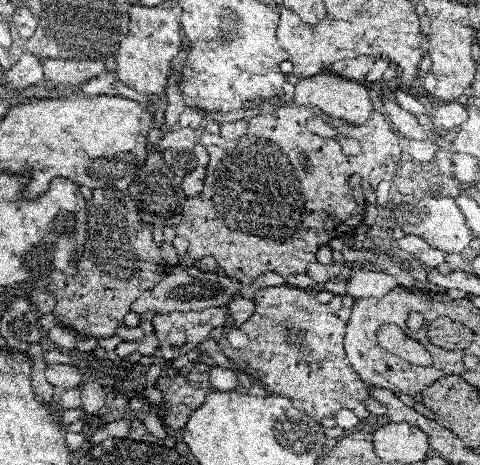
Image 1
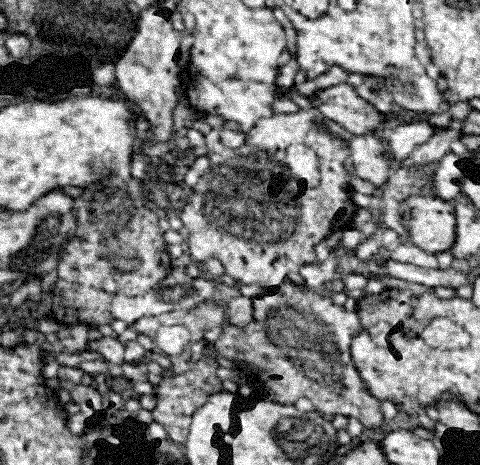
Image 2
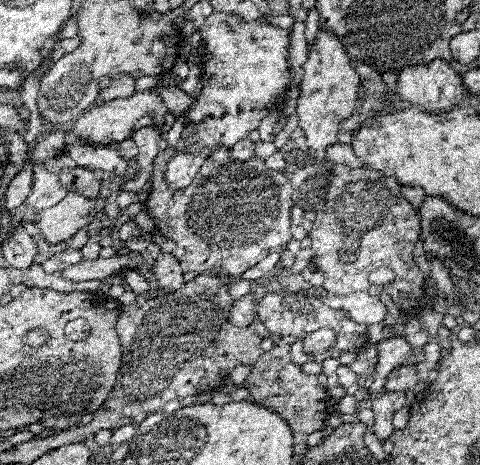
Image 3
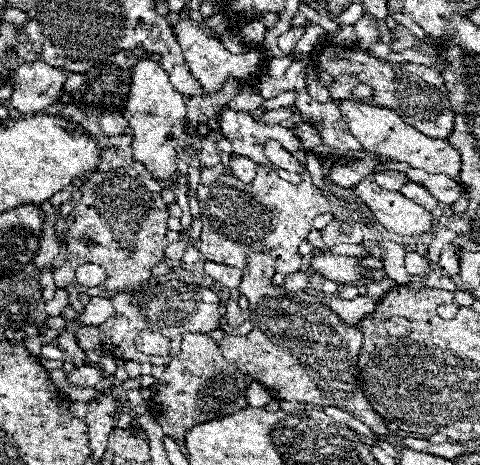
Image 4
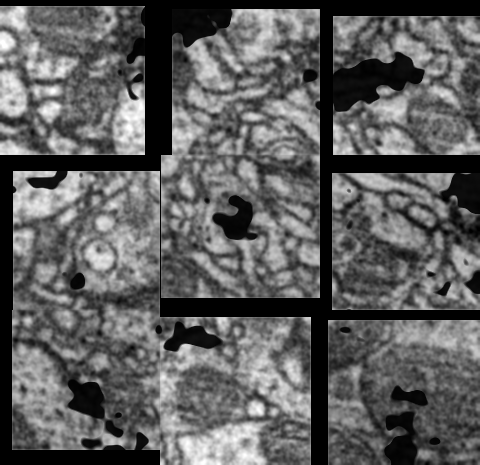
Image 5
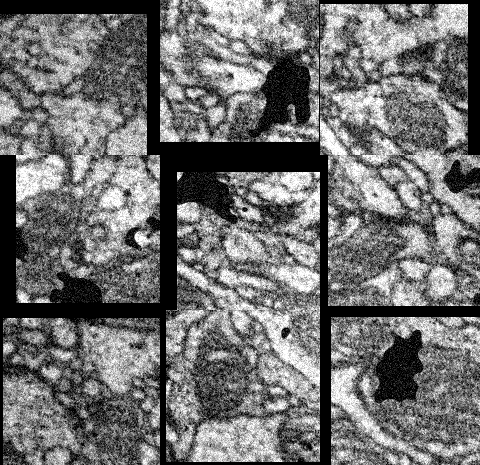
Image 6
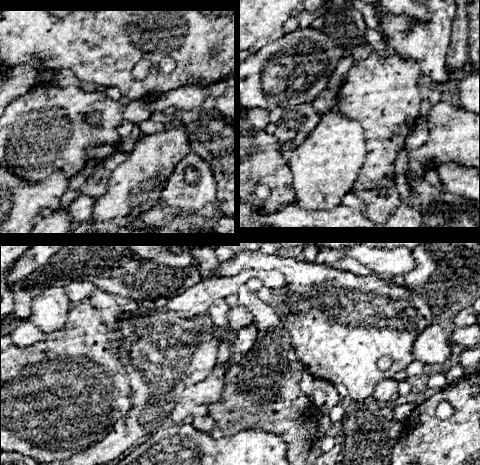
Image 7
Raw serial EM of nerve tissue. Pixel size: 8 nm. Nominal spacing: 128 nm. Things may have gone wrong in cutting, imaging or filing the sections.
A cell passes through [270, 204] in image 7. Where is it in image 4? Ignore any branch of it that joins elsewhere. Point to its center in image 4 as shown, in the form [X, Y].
[303, 352]

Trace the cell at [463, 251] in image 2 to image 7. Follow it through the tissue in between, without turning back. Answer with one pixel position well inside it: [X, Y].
[48, 311]

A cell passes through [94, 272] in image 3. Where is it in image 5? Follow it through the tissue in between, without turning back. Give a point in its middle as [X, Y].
[313, 255]

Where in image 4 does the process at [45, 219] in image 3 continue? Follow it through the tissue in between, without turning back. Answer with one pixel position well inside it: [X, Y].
[398, 215]

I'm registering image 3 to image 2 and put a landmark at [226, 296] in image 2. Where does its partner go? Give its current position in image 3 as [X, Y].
[253, 296]

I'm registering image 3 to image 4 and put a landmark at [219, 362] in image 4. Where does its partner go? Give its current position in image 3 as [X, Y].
[260, 362]

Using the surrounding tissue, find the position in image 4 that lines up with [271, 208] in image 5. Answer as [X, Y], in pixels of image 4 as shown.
[271, 220]

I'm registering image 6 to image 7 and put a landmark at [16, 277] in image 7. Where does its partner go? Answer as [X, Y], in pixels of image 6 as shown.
[470, 260]

